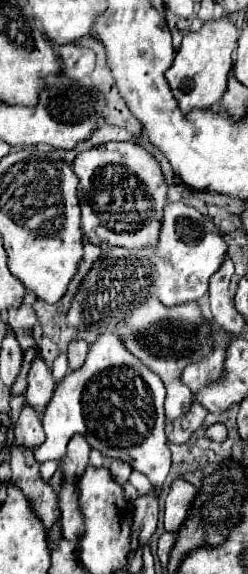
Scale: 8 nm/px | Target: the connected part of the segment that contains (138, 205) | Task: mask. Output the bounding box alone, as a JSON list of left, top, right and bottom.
[73,143,167,249]

